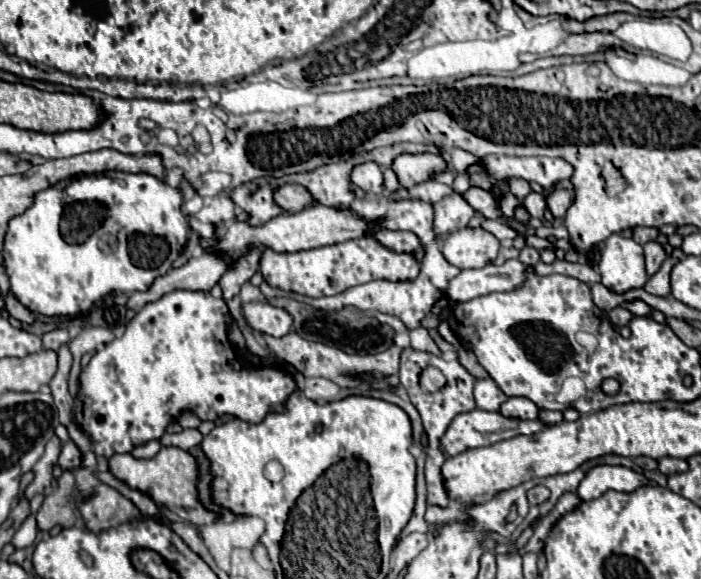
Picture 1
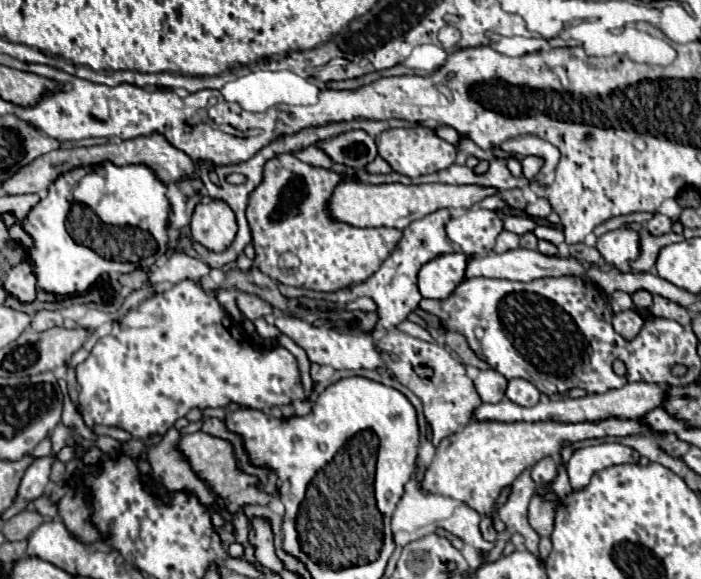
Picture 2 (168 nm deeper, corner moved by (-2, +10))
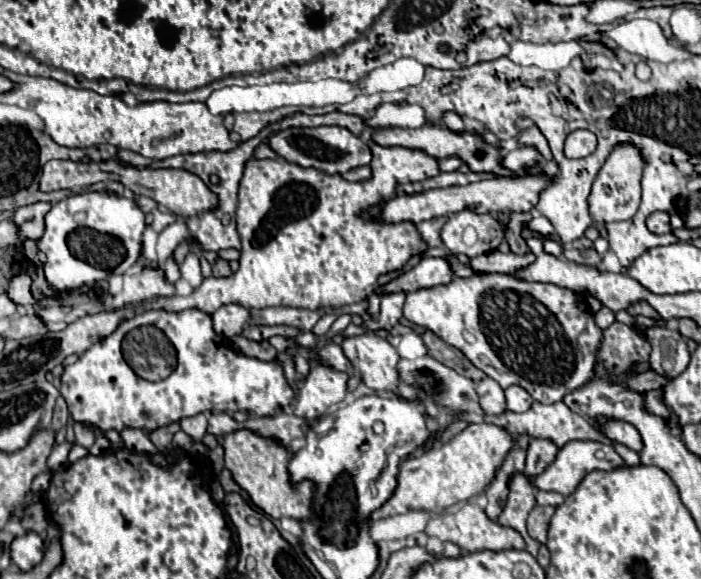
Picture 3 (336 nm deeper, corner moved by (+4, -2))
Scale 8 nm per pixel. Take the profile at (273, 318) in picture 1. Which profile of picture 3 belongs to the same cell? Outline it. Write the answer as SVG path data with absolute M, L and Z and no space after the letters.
M224 304L212 314L214 330L218 334L222 332L226 338L242 334L242 328L248 320L250 320L250 312L238 304Z

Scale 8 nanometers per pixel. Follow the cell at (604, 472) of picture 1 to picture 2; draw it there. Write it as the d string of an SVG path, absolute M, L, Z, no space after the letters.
M610 442L610 444L598 444L598 446L588 446L582 450L576 450L566 466L568 478L570 478L570 486L574 490L586 488L588 480L610 466L616 464L638 464L640 462L640 454L628 446L622 446L618 442Z

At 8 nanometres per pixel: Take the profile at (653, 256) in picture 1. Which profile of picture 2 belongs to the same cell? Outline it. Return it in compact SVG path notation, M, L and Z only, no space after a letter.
M656 214L652 220L648 220L648 222L644 224L644 228L646 228L650 234L660 236L660 234L668 234L668 232L672 230L672 222L670 222L670 218L666 218L664 214Z

